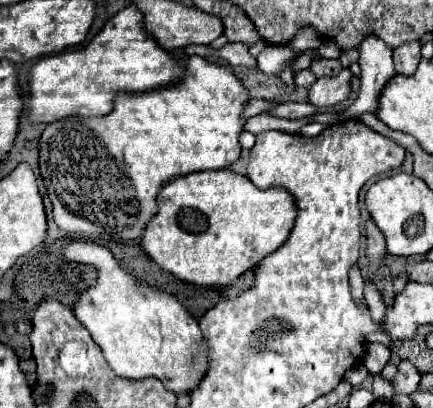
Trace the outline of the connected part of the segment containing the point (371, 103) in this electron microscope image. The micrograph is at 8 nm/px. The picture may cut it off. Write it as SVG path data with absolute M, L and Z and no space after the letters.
M367 35L357 47L359 51L359 65L361 65L361 91L357 99L345 109L337 113L337 121L345 121L349 117L359 117L367 111L373 113L377 103L377 93L381 93L381 85L389 77L395 75L393 69L393 49L385 45L377 35Z

